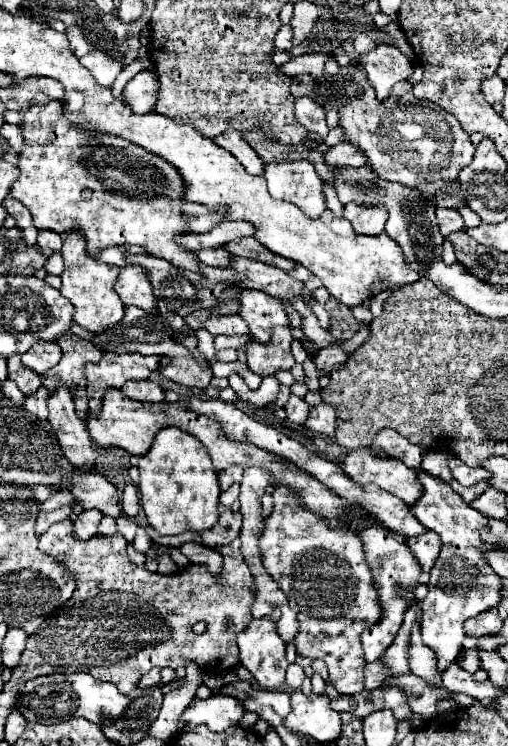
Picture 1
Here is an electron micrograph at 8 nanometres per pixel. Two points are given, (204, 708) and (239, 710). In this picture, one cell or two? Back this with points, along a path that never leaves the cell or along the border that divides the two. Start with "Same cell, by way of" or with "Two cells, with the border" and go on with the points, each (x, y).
Same cell, by way of (222, 707)

